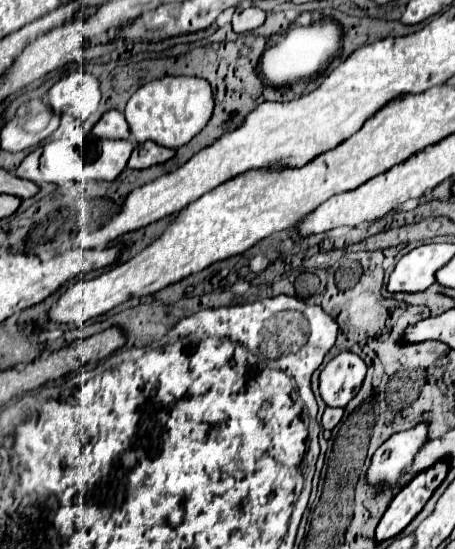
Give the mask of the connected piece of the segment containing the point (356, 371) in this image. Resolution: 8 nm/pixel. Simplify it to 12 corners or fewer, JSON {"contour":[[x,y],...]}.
{"contour":[[342,351],[320,371],[320,395],[346,407],[366,363]]}

